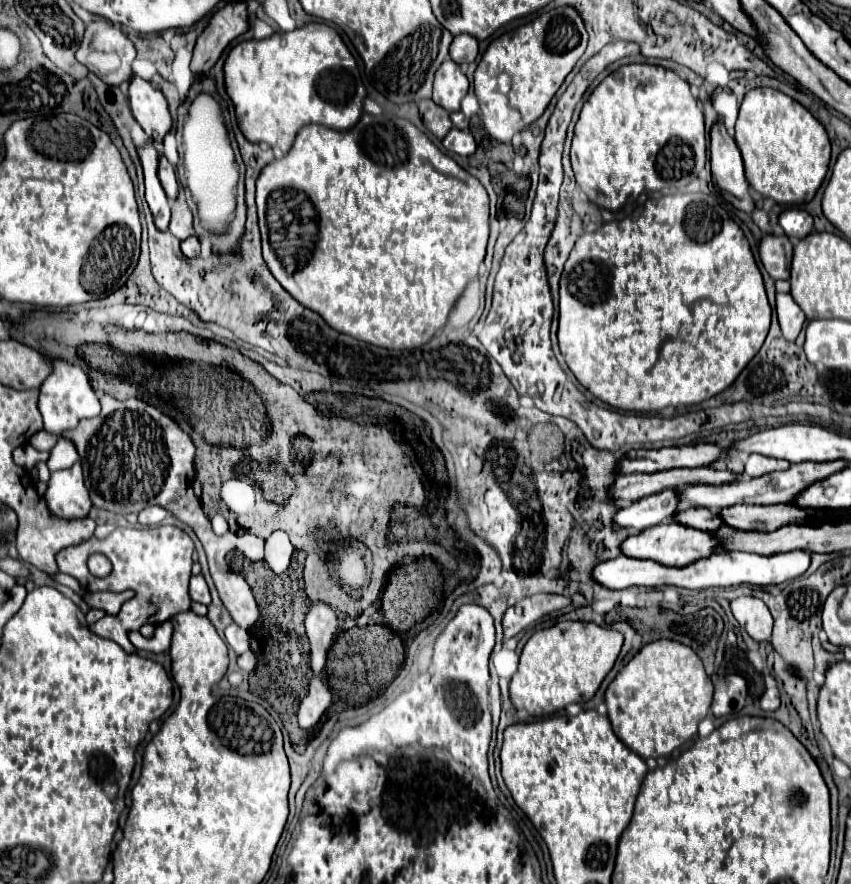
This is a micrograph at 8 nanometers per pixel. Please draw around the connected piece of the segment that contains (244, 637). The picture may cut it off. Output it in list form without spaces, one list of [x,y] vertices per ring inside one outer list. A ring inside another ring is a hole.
[[[231,623],[227,629],[225,629],[225,641],[227,641],[227,645],[237,653],[237,655],[241,655],[241,653],[245,653],[247,649],[249,649],[249,633],[247,631],[243,631],[239,625],[235,625],[235,623]]]

